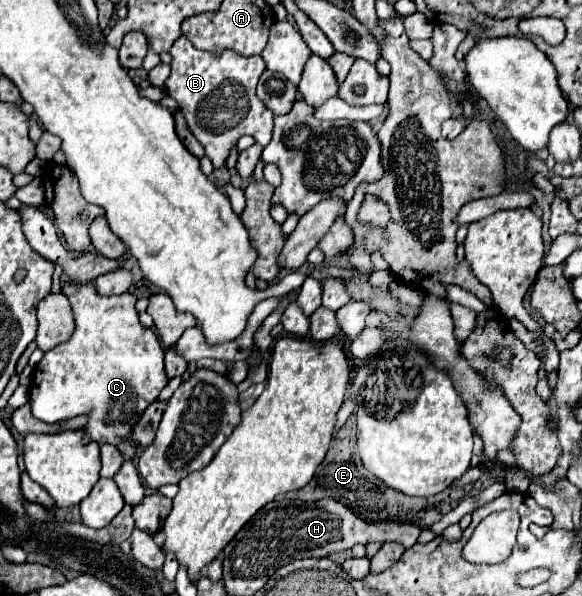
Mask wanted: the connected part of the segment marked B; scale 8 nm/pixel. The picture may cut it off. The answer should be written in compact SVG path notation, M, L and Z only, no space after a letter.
M180 36L172 44L170 54L172 72L164 88L168 96L178 102L190 132L204 146L214 168L222 168L226 164L232 148L246 134L250 134L260 146L270 142L274 114L256 96L258 78L266 68L258 54L242 56L234 50L224 50L220 54L202 52L196 50L186 36Z

